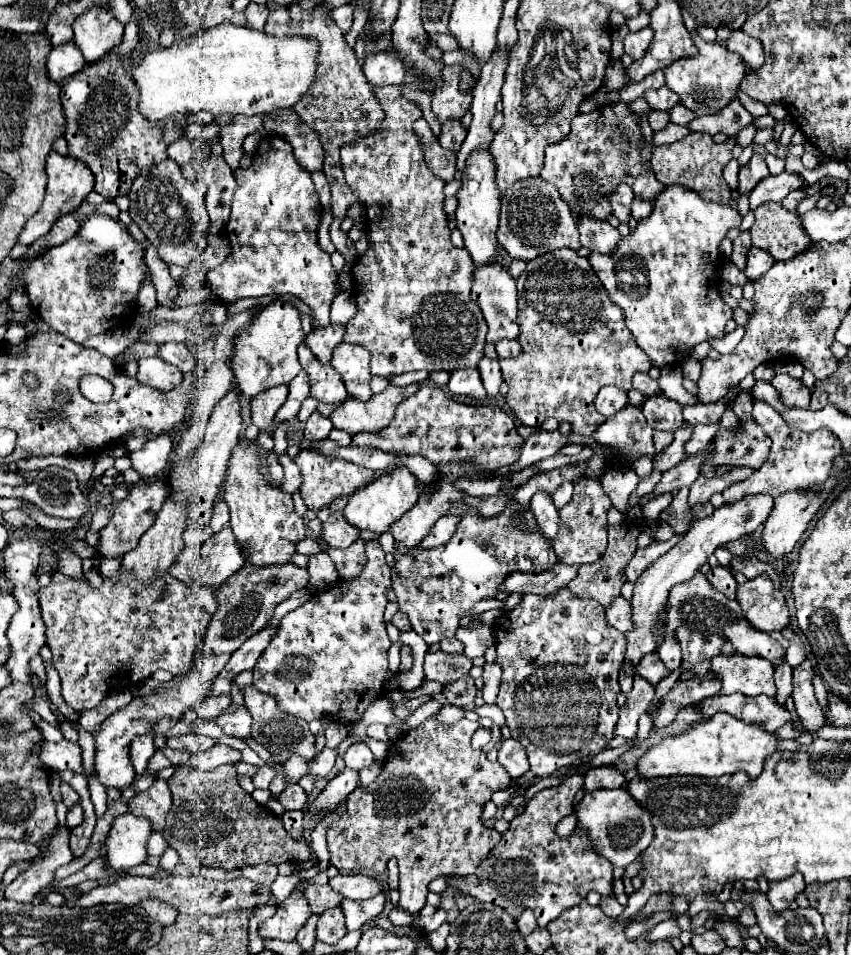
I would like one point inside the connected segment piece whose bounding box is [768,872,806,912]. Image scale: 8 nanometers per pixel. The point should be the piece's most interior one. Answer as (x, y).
(781, 893)

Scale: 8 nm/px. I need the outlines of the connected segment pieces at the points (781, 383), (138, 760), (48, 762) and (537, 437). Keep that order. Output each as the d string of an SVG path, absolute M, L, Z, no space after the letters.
M776 374L770 380L770 384L778 390L780 400L782 400L782 404L786 408L794 408L794 406L796 408L808 408L808 404L810 404L810 390L802 382L790 378L788 374Z
M144 734L144 736L136 736L136 740L132 740L130 744L130 760L132 766L136 770L136 774L144 774L148 768L148 760L152 758L152 754L156 752L154 746L154 738Z
M42 742L40 760L50 770L74 770L86 774L82 764L82 750L78 744L72 742Z
M538 430L524 442L524 456L520 456L520 464L516 464L516 470L522 470L530 464L536 464L544 458L550 458L558 454L566 444L570 444L570 438L560 434L560 430L546 432Z

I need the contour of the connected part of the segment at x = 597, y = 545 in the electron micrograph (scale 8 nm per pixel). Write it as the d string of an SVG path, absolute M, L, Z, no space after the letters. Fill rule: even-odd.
M580 480L574 484L572 500L560 510L560 528L554 538L554 552L564 564L590 564L598 560L606 550L606 512L612 506L610 498L602 492L598 480Z

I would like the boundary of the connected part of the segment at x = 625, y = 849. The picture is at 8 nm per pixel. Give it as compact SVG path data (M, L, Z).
M624 788L584 794L582 802L576 806L576 818L580 828L582 826L588 828L588 838L592 840L592 848L596 848L596 852L608 858L614 866L626 868L630 862L636 860L640 852L644 852L650 846L654 838L650 814Z

